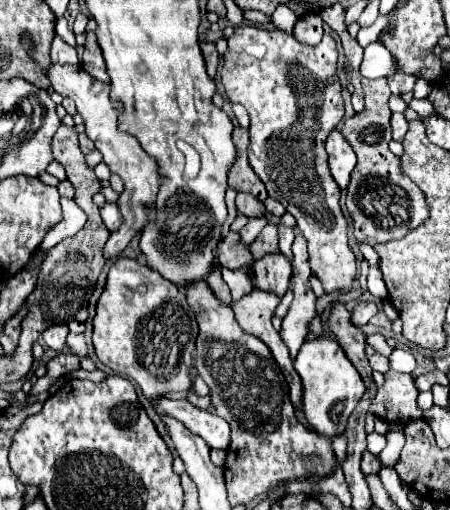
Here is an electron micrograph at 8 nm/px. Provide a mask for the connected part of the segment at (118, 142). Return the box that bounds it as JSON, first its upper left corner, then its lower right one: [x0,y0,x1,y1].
[45,64,163,260]

